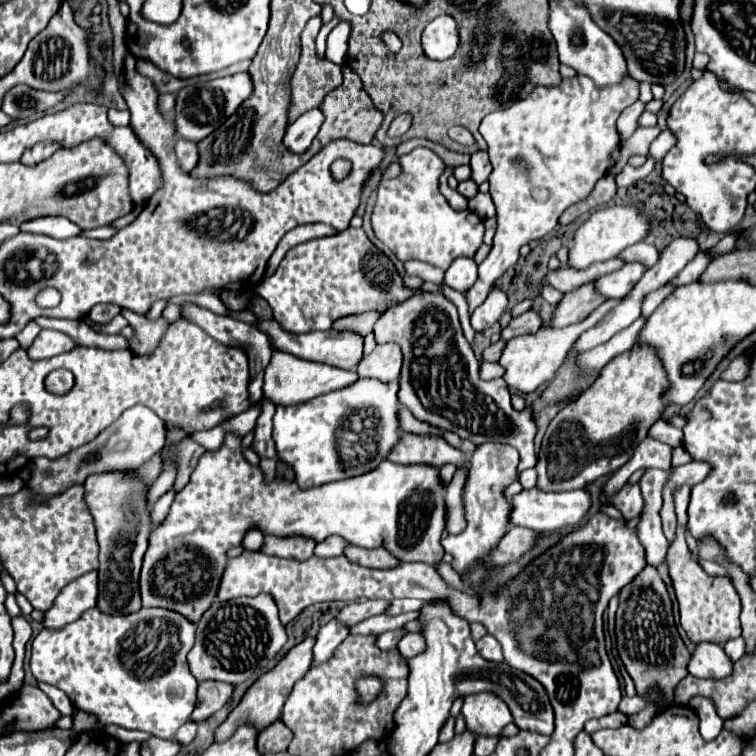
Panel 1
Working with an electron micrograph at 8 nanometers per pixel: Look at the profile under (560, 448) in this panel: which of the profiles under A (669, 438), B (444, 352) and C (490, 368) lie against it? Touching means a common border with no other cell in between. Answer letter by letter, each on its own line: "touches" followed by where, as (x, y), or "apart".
A: touches (651, 425)
B: touches (537, 459)
C: apart

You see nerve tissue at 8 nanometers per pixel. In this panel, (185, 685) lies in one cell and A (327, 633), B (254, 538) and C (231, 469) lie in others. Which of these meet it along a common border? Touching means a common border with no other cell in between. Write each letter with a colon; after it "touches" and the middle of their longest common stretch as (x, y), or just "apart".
A: apart
B: apart
C: touches (171, 609)

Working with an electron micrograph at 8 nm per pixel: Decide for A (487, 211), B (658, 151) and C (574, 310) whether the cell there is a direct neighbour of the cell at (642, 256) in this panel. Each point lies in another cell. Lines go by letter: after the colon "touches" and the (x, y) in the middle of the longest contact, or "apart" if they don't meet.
A: apart
B: apart
C: apart

